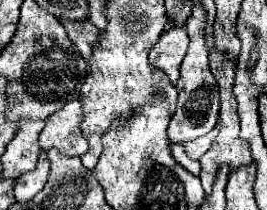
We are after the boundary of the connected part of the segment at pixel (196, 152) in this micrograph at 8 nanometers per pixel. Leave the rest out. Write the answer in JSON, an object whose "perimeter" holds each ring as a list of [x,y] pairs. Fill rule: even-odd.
{"perimeter":[[[218,123],[216,124],[216,128],[212,130],[212,132],[208,132],[206,136],[202,136],[202,138],[196,138],[196,140],[192,140],[192,142],[184,142],[182,146],[186,148],[186,152],[188,152],[188,156],[192,156],[194,160],[198,160],[208,148],[210,148],[210,144],[214,142],[214,138],[218,136],[219,129],[218,129]]]}

